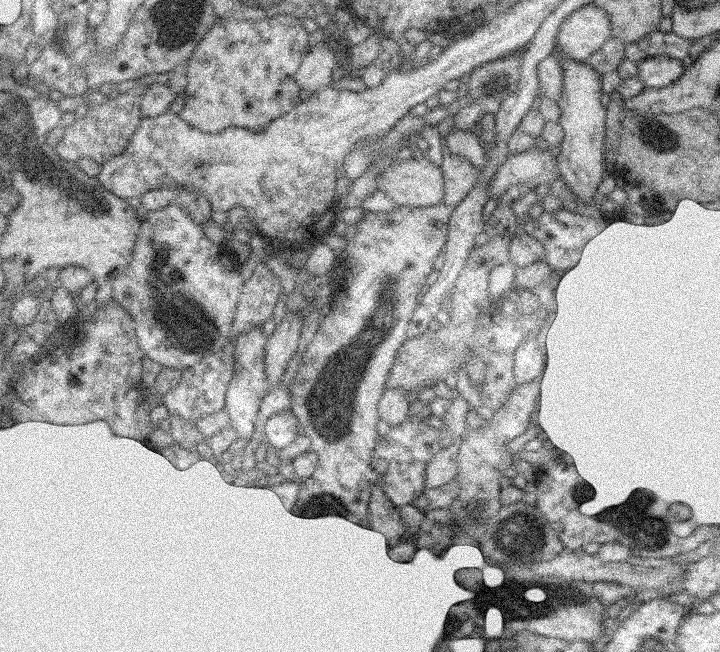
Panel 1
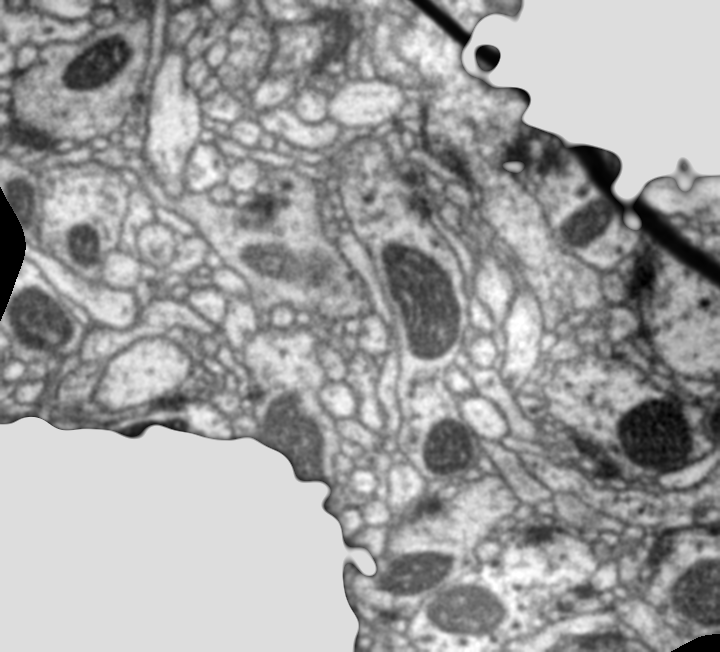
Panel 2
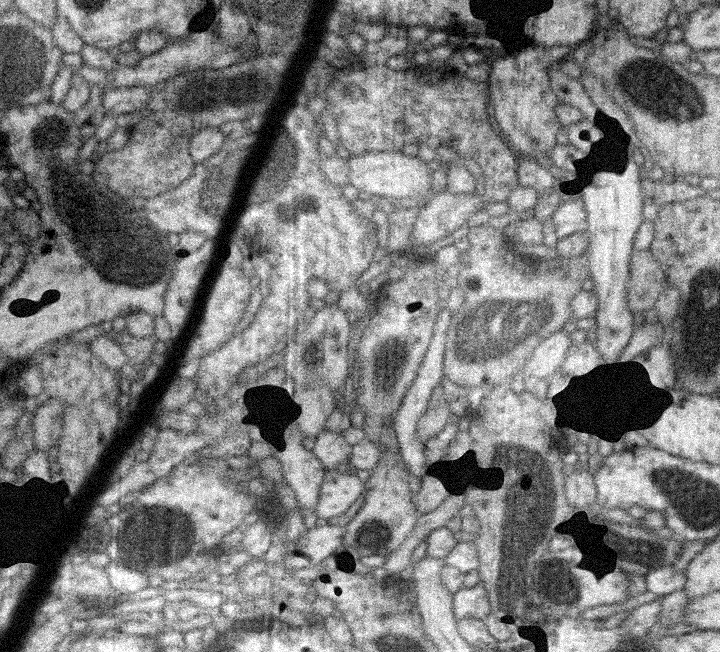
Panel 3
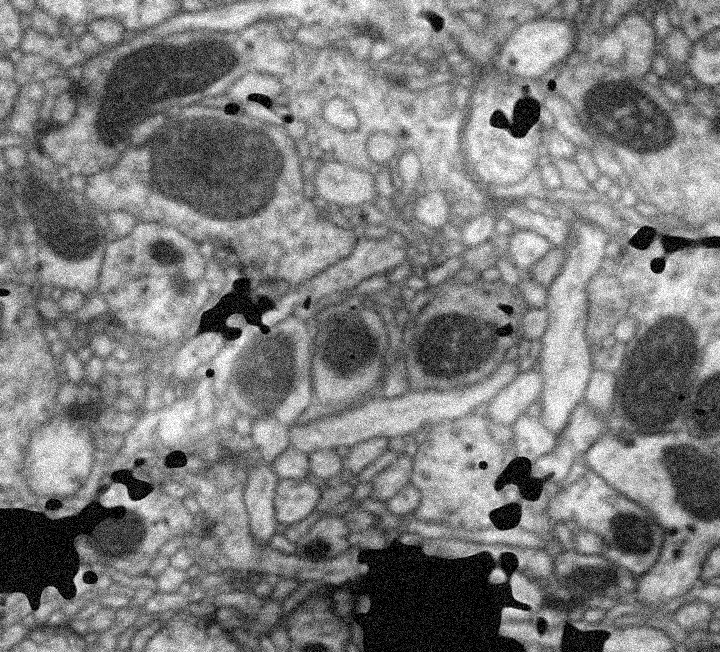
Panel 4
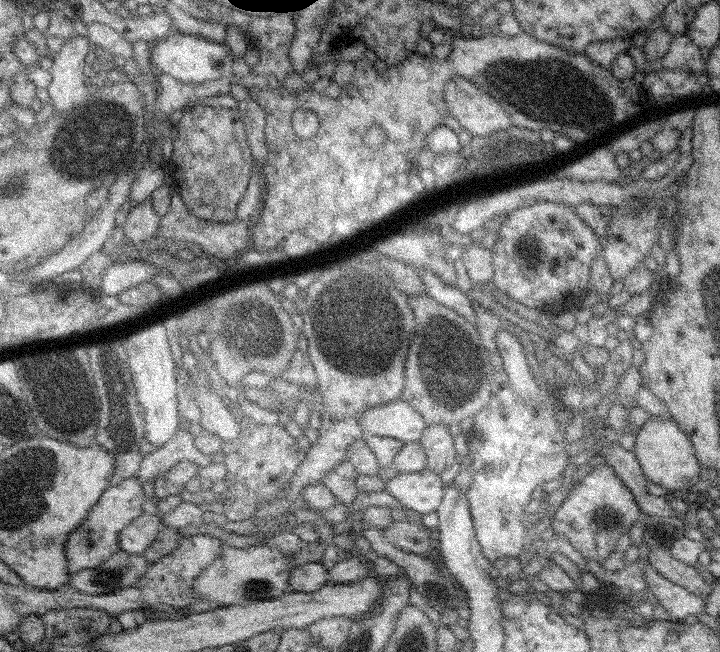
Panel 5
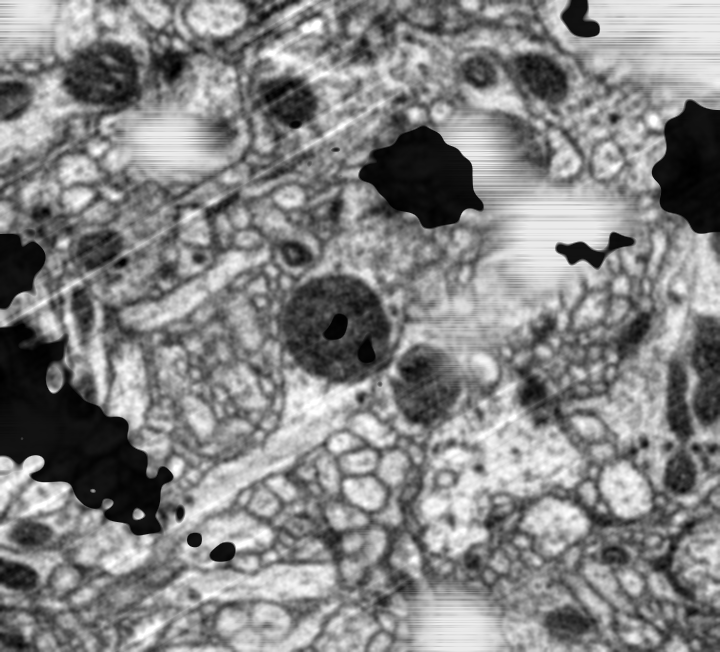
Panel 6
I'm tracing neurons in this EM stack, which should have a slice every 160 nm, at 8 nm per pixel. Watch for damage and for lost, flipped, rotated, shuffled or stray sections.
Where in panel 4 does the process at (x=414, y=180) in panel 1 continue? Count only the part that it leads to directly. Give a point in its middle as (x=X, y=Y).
(x=337, y=182)

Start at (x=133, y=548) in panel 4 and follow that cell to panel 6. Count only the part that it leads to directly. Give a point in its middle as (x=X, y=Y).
(x=554, y=524)

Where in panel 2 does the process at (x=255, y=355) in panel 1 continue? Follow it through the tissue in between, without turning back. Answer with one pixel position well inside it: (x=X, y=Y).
(x=523, y=326)

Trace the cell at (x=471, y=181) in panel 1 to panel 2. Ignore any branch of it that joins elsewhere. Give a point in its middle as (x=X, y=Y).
(x=311, y=106)

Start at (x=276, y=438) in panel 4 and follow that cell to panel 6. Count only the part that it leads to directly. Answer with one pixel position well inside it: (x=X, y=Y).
(x=395, y=465)

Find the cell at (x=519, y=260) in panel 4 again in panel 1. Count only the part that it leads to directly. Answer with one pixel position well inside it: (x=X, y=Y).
(x=570, y=241)

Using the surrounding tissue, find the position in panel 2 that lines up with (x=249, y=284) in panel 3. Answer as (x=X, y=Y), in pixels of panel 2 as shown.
(x=545, y=186)

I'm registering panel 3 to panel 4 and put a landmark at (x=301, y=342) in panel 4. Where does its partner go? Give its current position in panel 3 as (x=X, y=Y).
(x=339, y=336)

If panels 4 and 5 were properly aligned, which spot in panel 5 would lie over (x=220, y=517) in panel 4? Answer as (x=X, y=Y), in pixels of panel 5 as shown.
(x=497, y=505)

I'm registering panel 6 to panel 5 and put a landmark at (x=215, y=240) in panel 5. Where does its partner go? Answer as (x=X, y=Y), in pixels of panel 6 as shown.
(x=197, y=175)

